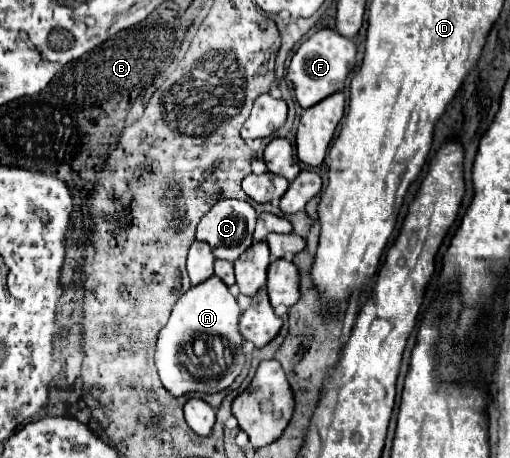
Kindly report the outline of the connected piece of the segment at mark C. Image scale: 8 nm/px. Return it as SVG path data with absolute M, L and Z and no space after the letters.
M222 199L200 219L196 239L206 241L212 247L214 257L226 259L226 261L236 261L238 255L252 245L254 225L256 225L256 211L248 201Z

